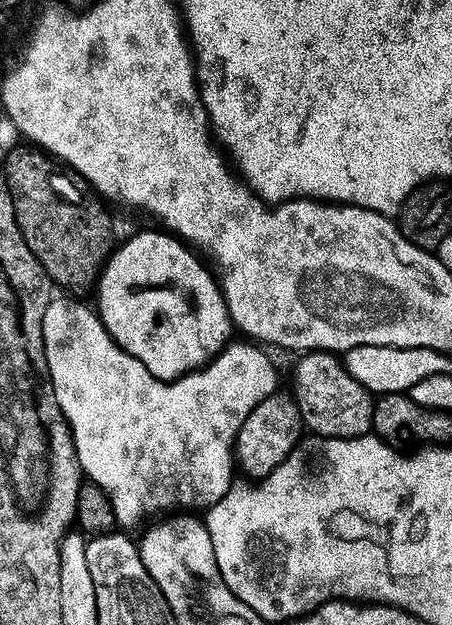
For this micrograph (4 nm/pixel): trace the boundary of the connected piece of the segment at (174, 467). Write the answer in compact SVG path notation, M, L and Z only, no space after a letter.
M54 297L47 304L47 312L43 312L43 340L45 341L45 355L49 361L49 375L53 381L53 387L55 388L55 398L59 404L59 408L63 412L63 416L67 420L69 425L69 430L73 434L73 442L75 452L77 453L79 464L81 465L82 475L88 481L94 482L99 488L103 488L103 492L107 492L107 496L111 500L111 508L115 508L115 516L117 517L117 526L121 528L129 528L125 526L137 526L140 524L144 518L152 519L154 516L164 515L166 512L172 511L174 508L180 508L185 512L201 512L210 506L214 506L217 501L221 499L222 496L226 494L228 490L234 485L235 479L233 479L233 472L235 473L235 459L234 459L234 442L237 438L237 433L240 430L240 426L243 424L244 420L247 419L248 414L251 412L260 401L264 400L265 397L269 397L274 391L278 389L279 384L277 384L277 370L273 367L273 362L264 354L262 347L257 344L250 344L248 341L240 340L241 342L236 342L236 340L230 341L226 345L225 349L213 359L212 362L208 363L204 368L199 370L192 370L191 373L183 375L181 378L174 378L172 382L162 382L161 379L157 378L151 372L147 372L147 368L139 360L135 360L135 356L131 356L123 347L116 342L111 335L107 332L107 328L102 324L101 319L97 317L96 313L92 309L89 310L81 302L72 302L69 298L57 298Z

